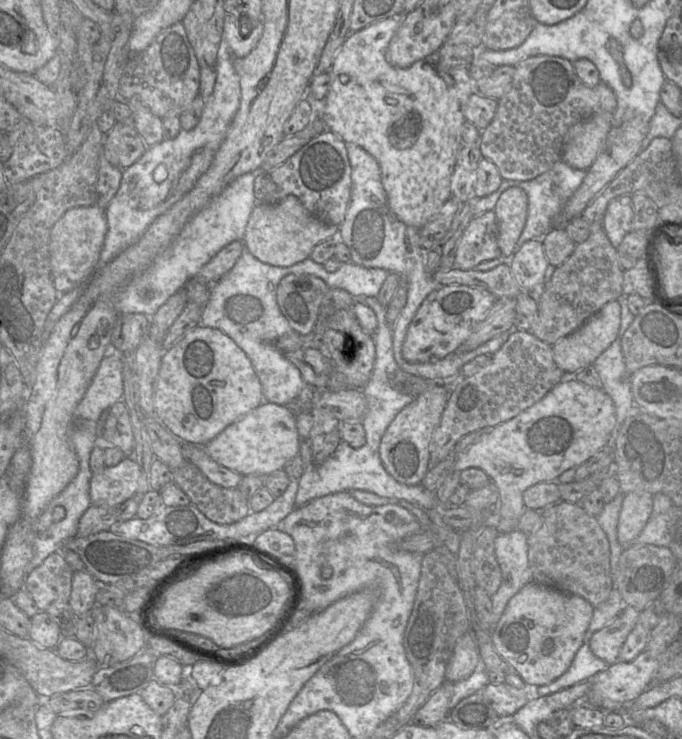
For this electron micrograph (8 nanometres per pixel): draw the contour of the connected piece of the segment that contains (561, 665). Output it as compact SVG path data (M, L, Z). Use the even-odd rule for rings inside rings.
M530 581L509 600L491 634L492 642L496 651L511 664L526 684L543 686L568 670L583 643L593 611L594 606L581 596Z

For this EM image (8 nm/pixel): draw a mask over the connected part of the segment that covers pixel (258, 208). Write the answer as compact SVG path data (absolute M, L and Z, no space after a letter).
M289 195L276 204L256 204L249 217L243 243L246 250L263 263L275 267L289 267L310 257L313 248L320 242L338 235L339 226L320 221L302 205L300 200Z

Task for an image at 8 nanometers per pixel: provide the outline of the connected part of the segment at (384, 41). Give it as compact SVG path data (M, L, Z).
M392 17L348 35L328 71L331 77L331 86L323 102L321 118L325 124L326 130L334 132L345 143L353 143L360 146L375 158L380 167L381 183L386 193L390 209L405 225L421 229L439 212L444 203L451 198L451 177L454 172L458 154L464 145L461 138L462 126L466 121L464 111L469 97L476 92L476 84L472 80L469 69L467 68L443 70L439 63L437 67L433 67L425 60L417 61L410 67L404 69L395 68L389 65L386 61L385 53L390 40L395 35L400 25L401 17Z

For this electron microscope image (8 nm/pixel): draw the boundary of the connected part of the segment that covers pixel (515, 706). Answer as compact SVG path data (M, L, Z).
M489 683L483 688L483 692L493 709L502 719L511 719L520 708L529 702L524 689L511 689L504 683Z

